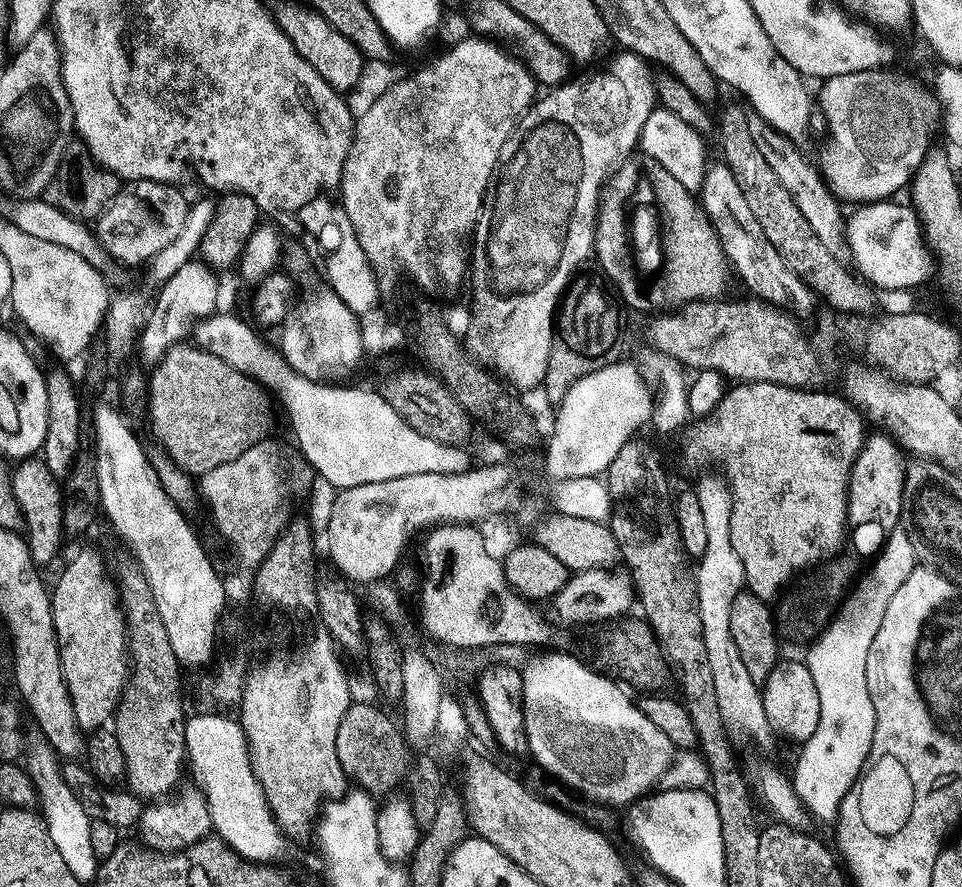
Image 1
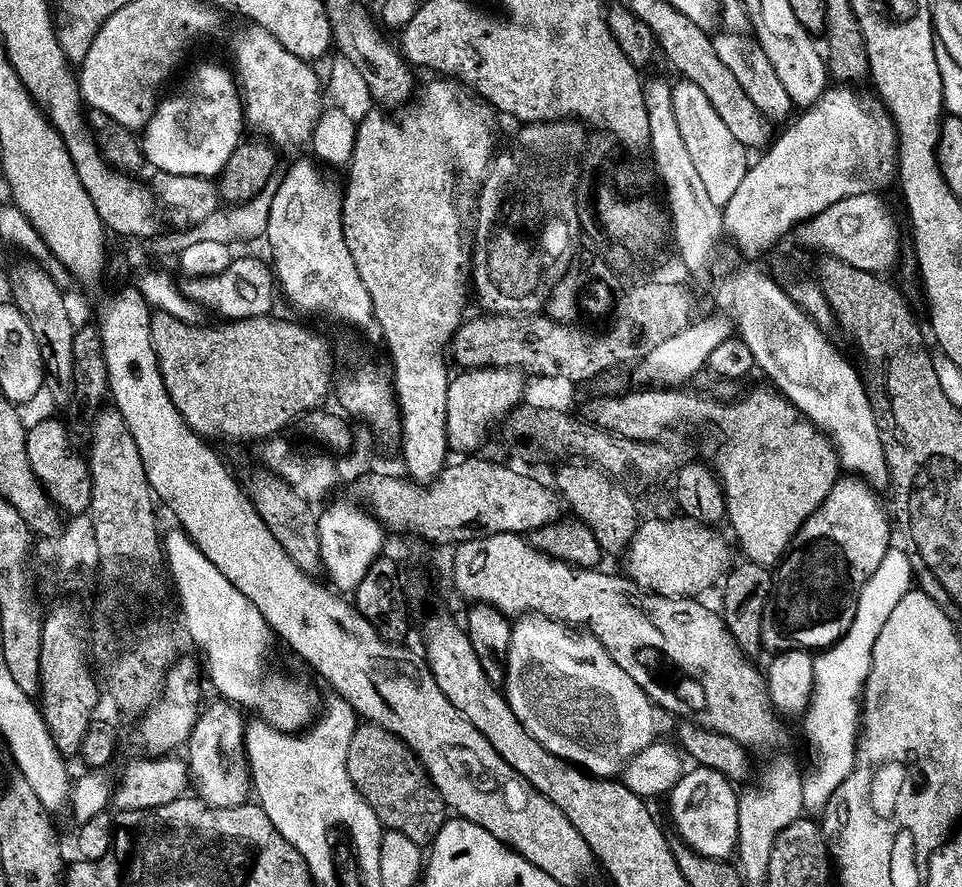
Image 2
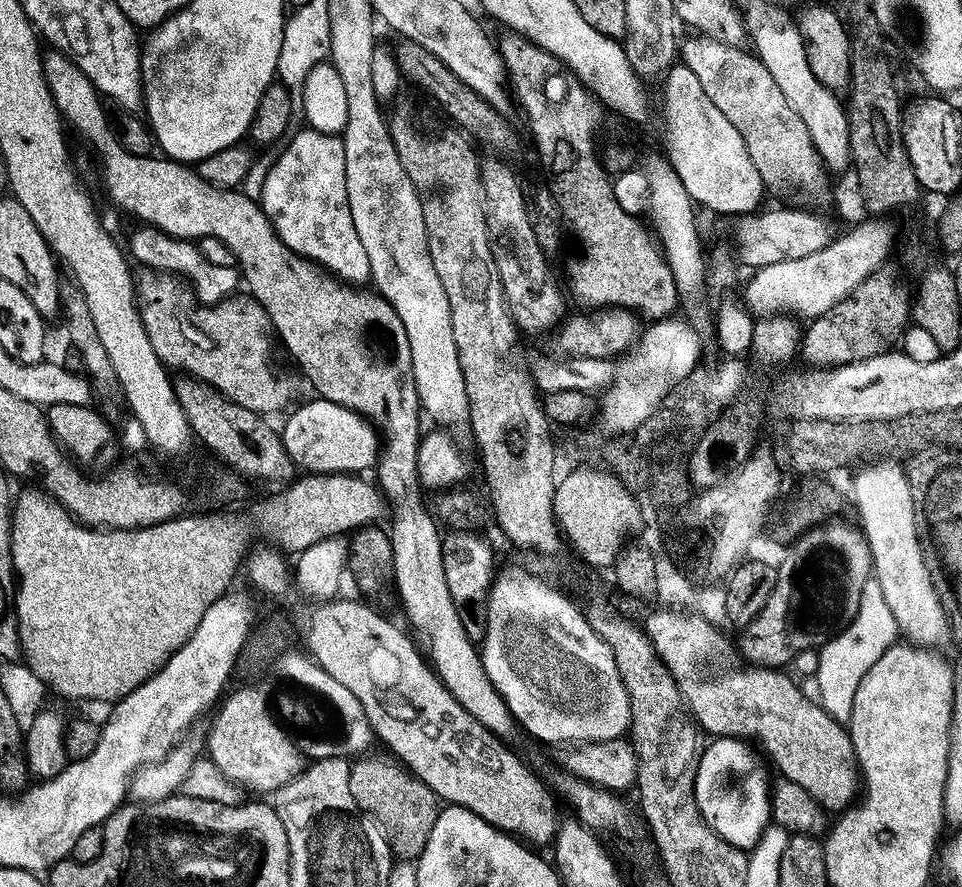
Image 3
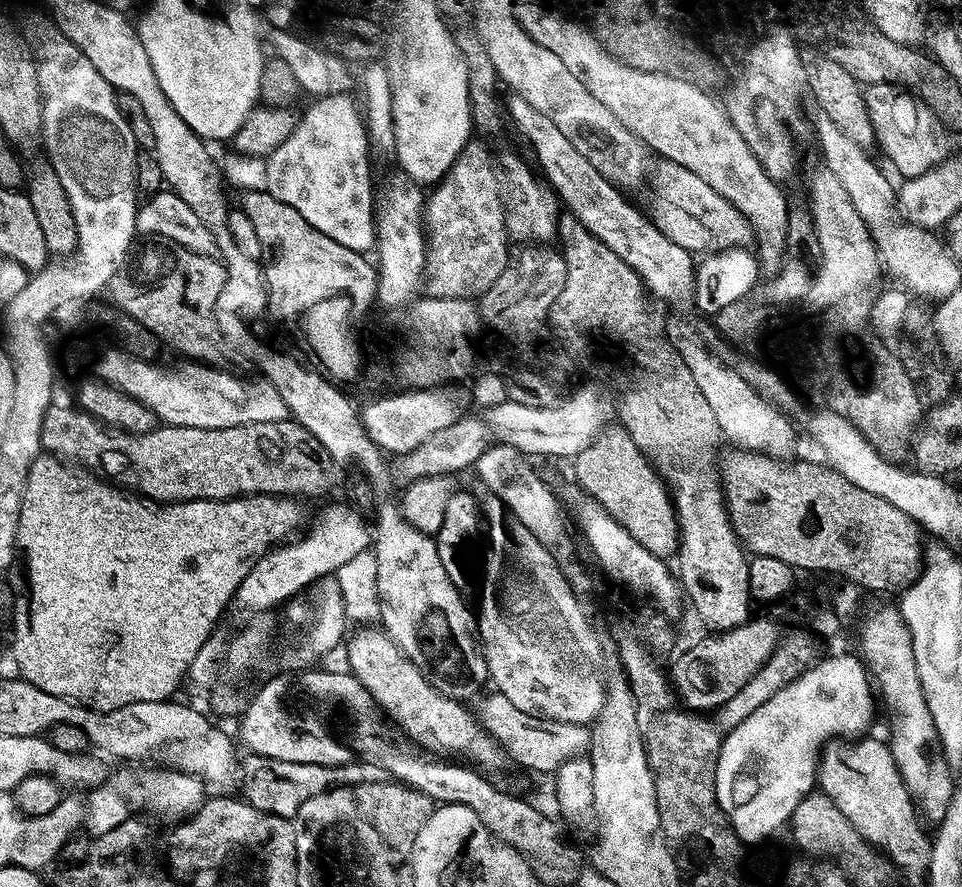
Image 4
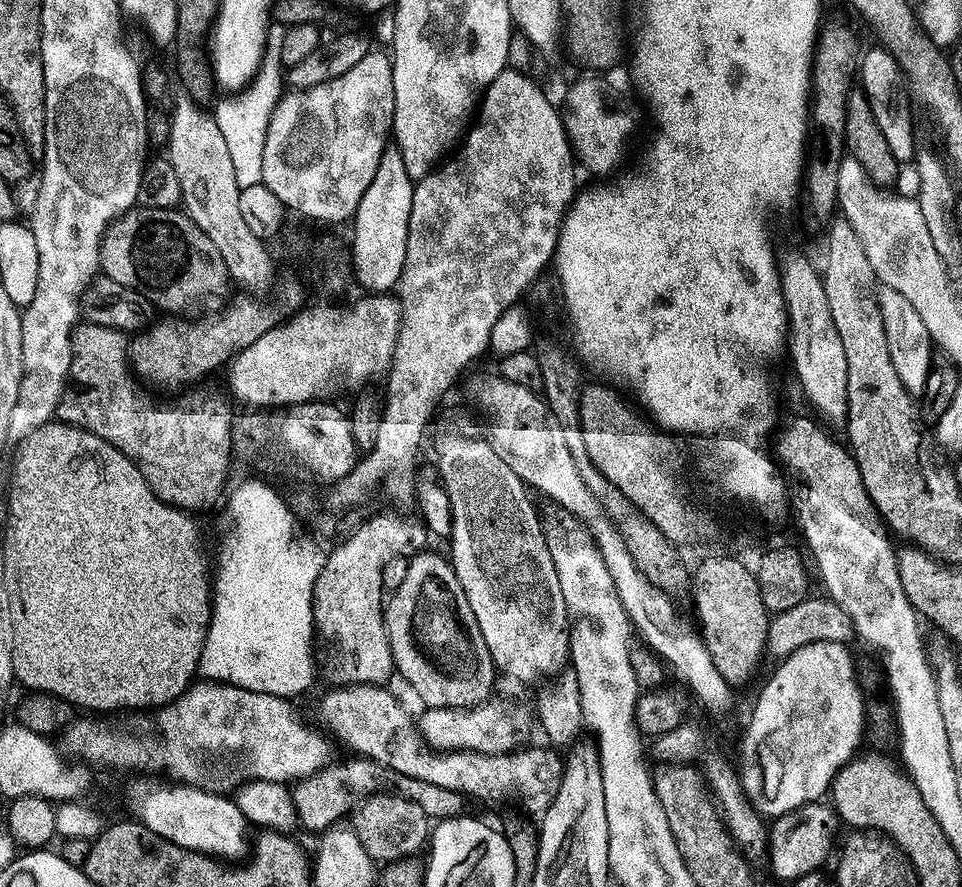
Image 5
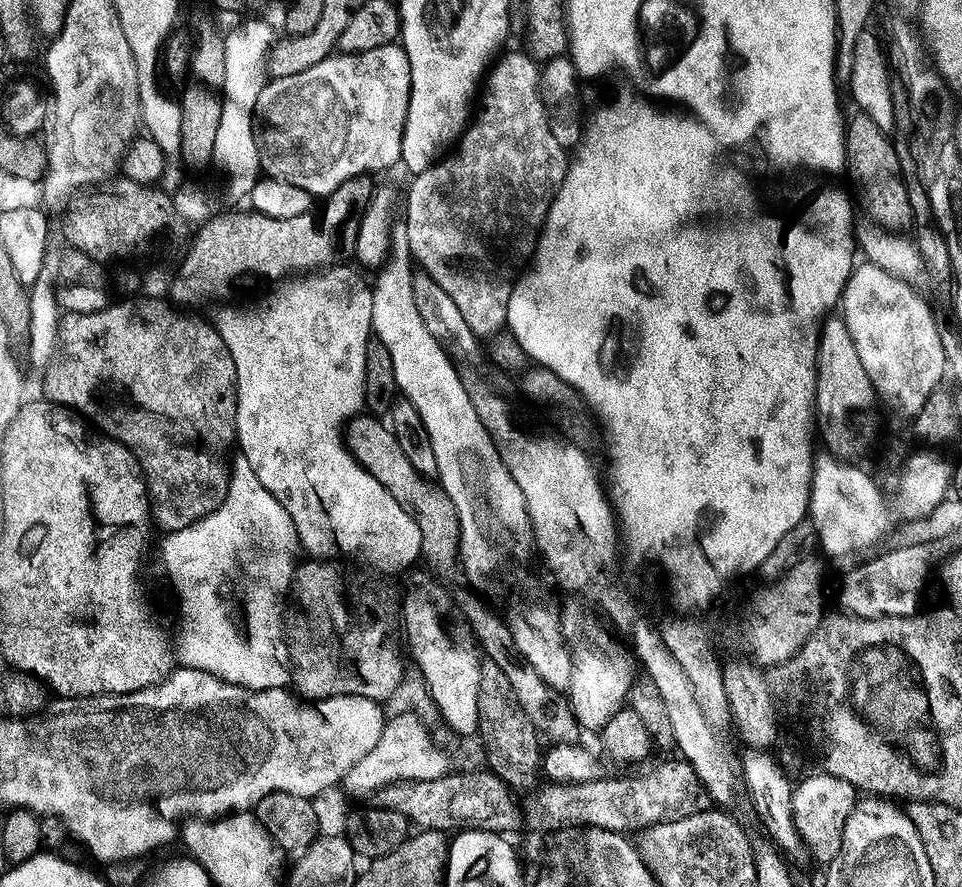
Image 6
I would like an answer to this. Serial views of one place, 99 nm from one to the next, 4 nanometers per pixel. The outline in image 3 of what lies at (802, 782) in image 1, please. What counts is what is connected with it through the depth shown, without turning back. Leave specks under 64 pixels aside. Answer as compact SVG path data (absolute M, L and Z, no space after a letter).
M874 578L868 579L862 590L862 602L856 611L856 617L847 628L837 632L819 649L820 661L814 675L816 688L820 691L818 703L820 707L839 722L847 722L854 706L854 694L858 690L858 682L882 658L882 654L897 643L898 629L890 608L882 596L882 588Z

